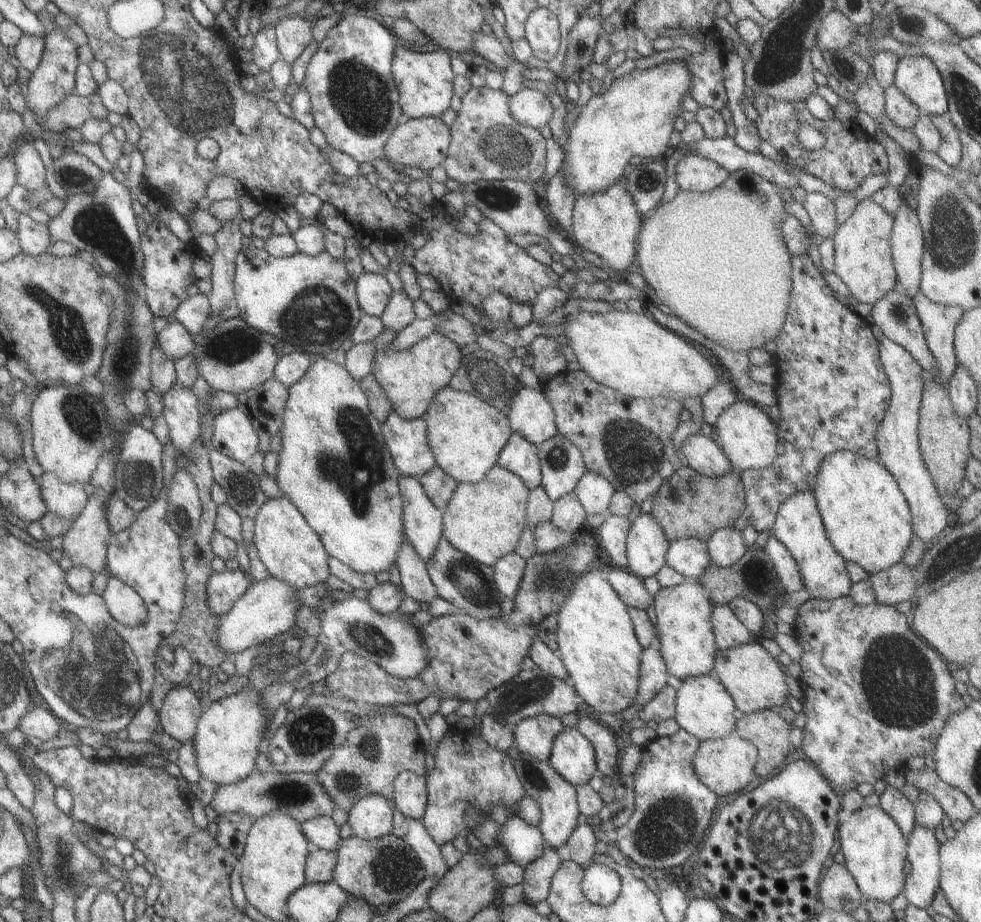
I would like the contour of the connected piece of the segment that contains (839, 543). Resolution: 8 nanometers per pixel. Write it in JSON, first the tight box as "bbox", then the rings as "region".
{"bbox":[811,450,913,575],"region":[[[846,450],[828,454],[819,463],[811,492],[814,494],[827,540],[845,562],[855,562],[870,575],[902,560],[902,554],[913,536],[910,510],[895,479],[877,460]]]}

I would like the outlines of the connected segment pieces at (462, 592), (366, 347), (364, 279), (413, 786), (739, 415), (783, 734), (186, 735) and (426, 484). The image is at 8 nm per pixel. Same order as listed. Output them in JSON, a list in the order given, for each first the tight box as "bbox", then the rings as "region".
[{"bbox":[424,537,502,619],"region":[[[439,537],[437,544],[434,546],[433,554],[424,563],[436,596],[447,600],[447,602],[459,608],[461,612],[465,612],[465,614],[476,619],[501,615],[499,601],[502,596],[493,586],[492,567],[473,561],[472,558],[449,545],[443,537]]]},{"bbox":[343,329,396,380],"region":[[[383,329],[375,338],[368,340],[366,343],[352,345],[349,350],[345,351],[343,368],[356,380],[363,378],[370,372],[374,353],[384,345],[387,345],[396,335],[396,332],[389,329]]]},{"bbox":[355,271,392,317],"region":[[[363,271],[356,278],[355,292],[360,310],[365,315],[379,317],[392,290],[384,276]]]},{"bbox":[389,770,426,819],"region":[[[408,770],[399,771],[392,782],[389,802],[404,817],[419,819],[426,807],[426,778]]]},{"bbox":[713,399,777,469],"region":[[[745,399],[731,403],[715,419],[713,435],[719,448],[727,457],[733,469],[762,469],[769,466],[776,457],[777,442],[775,423],[767,416],[763,408],[755,406]]]},{"bbox":[731,709,791,776],"region":[[[773,709],[738,714],[731,734],[745,739],[756,748],[753,772],[766,776],[784,764],[791,745],[787,738],[791,725]]]},{"bbox":[158,684,201,742],"region":[[[179,684],[162,698],[158,708],[158,721],[162,732],[177,742],[192,740],[201,712],[200,695],[188,685]]]},{"bbox":[416,465,458,510],"region":[[[437,465],[430,468],[426,473],[416,476],[425,496],[431,501],[435,508],[442,510],[451,496],[458,482],[445,474]]]}]

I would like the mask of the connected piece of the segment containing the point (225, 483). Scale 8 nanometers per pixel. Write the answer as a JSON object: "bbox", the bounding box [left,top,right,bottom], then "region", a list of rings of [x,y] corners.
{"bbox":[208,451,267,518],"region":[[[219,451],[208,452],[211,474],[226,494],[226,504],[241,518],[255,518],[259,507],[267,500],[258,485],[258,478],[247,465],[223,456]]]}

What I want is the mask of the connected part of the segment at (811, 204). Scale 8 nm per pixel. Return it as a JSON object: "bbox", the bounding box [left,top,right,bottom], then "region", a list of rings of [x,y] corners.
{"bbox":[802,193,837,240],"region":[[[806,193],[802,206],[819,238],[824,240],[834,233],[837,228],[836,208],[831,199],[822,193]]]}

